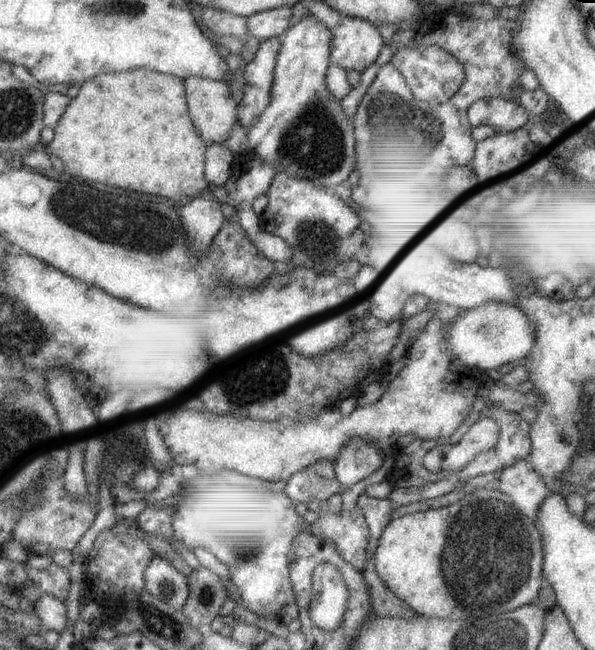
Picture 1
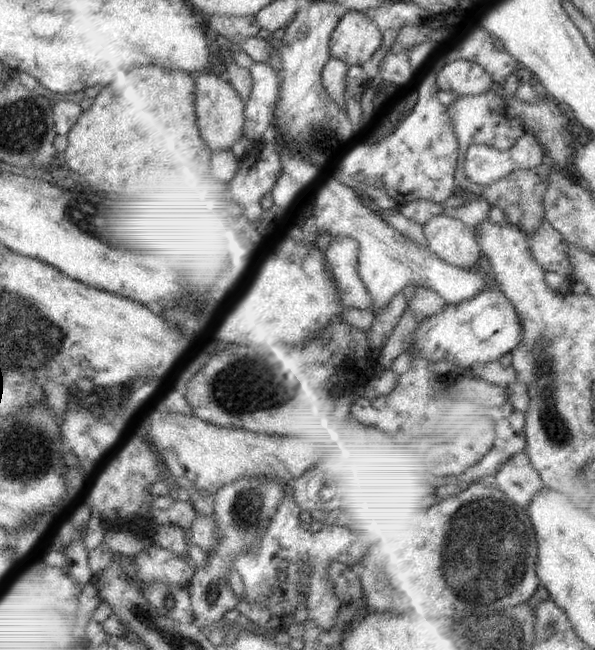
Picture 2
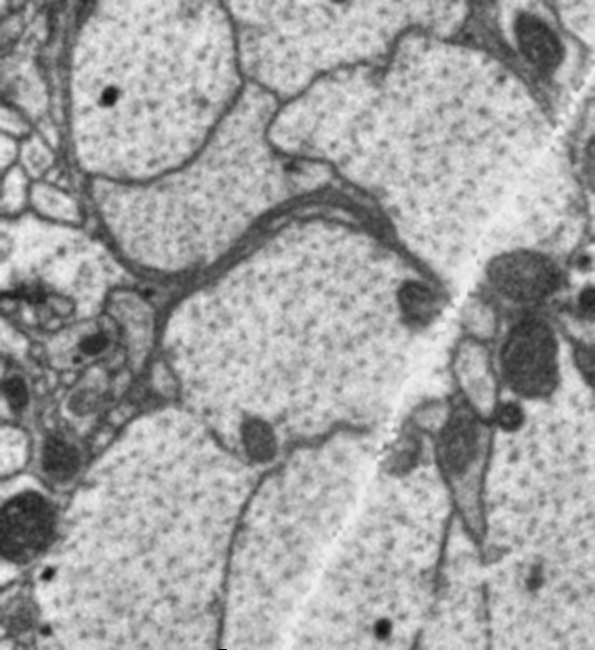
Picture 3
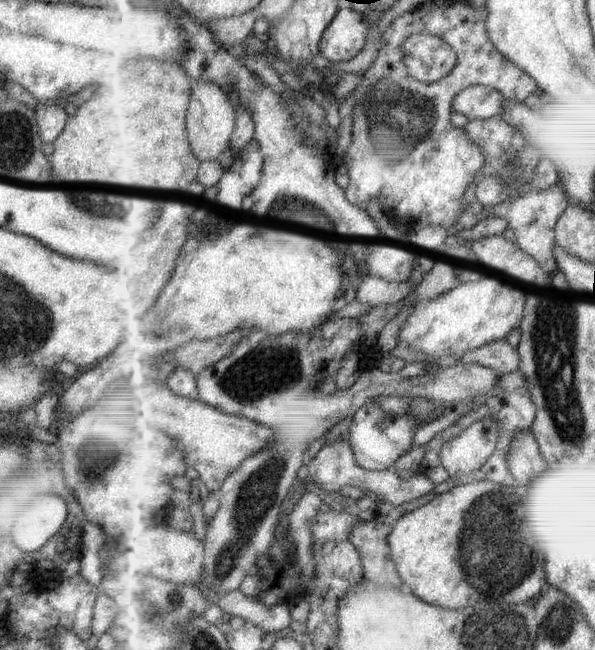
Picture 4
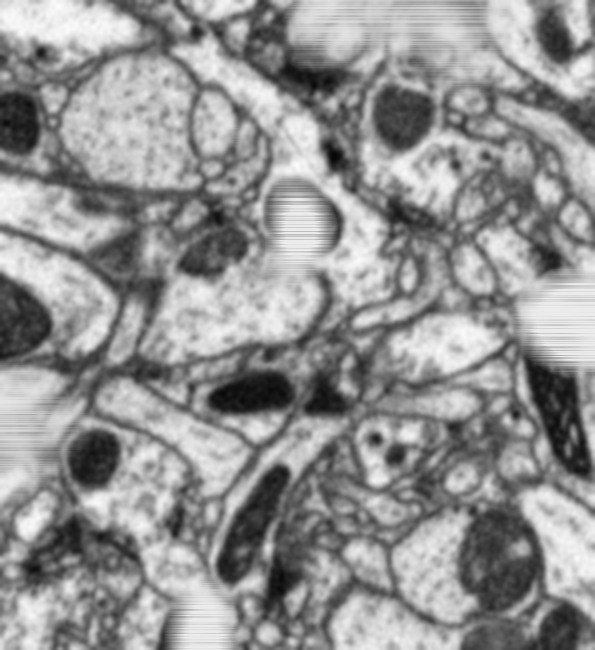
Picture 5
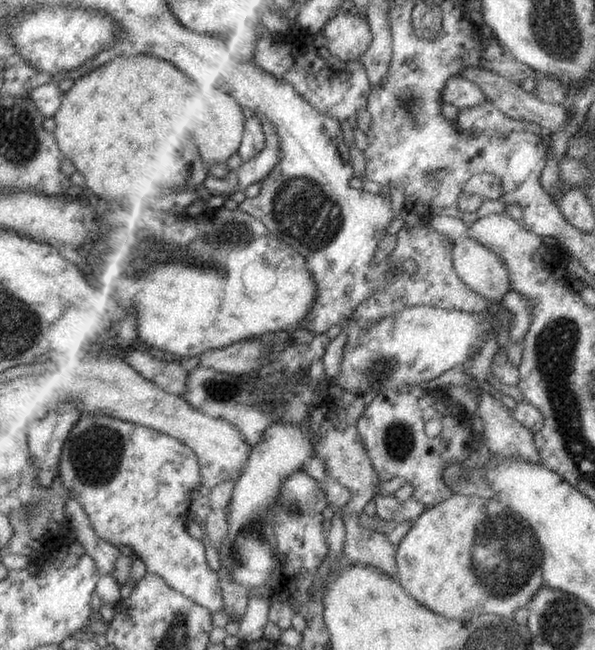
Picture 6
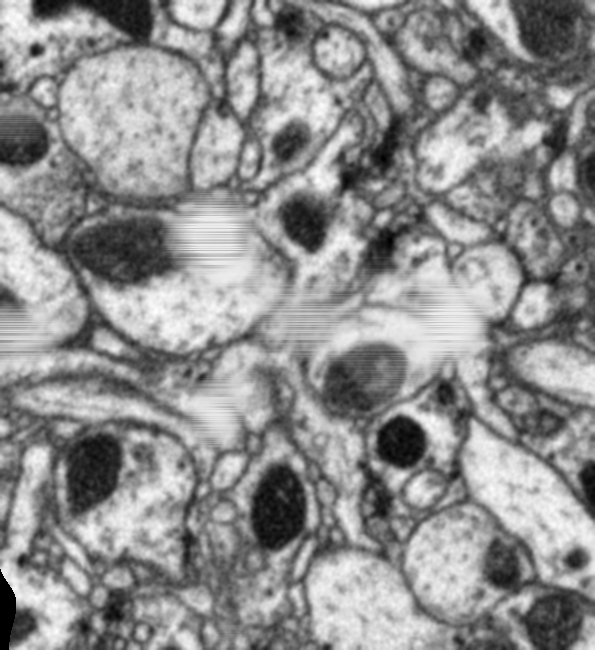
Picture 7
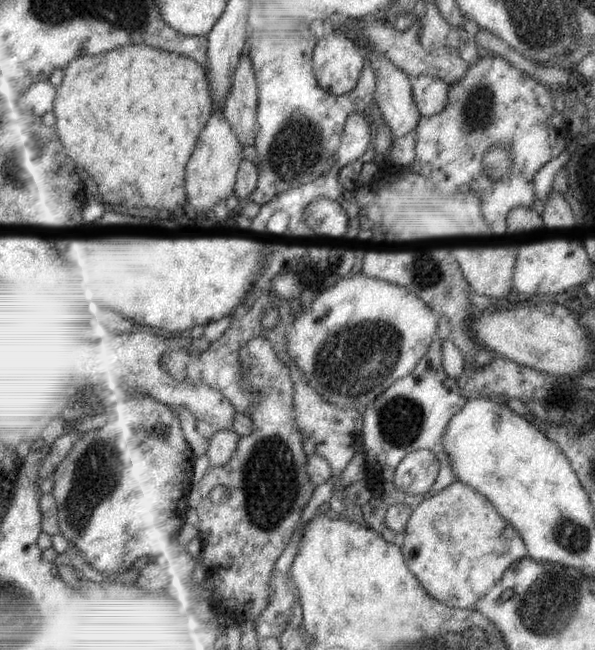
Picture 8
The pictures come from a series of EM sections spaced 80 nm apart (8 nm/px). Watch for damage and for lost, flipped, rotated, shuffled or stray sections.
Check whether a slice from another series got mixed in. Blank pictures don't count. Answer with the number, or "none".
3

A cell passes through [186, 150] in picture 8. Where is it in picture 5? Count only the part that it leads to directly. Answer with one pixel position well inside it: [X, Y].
[128, 125]

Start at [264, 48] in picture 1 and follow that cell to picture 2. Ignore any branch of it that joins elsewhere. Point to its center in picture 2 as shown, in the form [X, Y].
[258, 114]

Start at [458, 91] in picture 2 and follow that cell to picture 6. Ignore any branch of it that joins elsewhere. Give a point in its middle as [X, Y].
[463, 94]

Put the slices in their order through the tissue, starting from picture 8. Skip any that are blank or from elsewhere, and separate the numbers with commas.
8, 7, 6, 5, 4, 2, 1

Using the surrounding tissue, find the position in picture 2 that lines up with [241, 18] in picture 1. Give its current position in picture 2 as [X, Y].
[244, 15]

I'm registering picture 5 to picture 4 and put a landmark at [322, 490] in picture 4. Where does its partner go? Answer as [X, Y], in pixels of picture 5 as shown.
[320, 508]

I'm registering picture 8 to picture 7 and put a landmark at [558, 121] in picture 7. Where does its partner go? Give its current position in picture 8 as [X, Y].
[556, 125]

